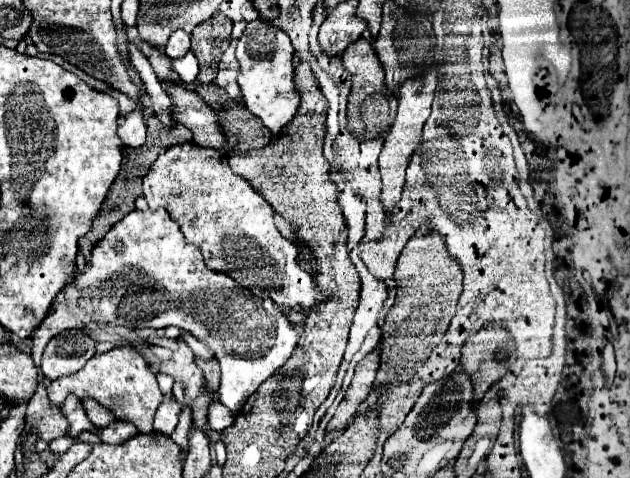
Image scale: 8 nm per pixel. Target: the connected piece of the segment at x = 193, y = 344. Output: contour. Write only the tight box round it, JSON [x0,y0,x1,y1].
[180,332,214,360]

